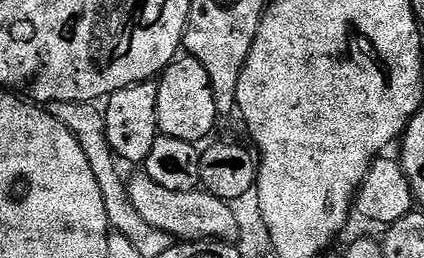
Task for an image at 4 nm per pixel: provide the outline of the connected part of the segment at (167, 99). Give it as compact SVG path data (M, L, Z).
M177 57L165 67L158 79L158 113L156 125L161 135L178 137L178 141L199 144L212 131L218 120L214 93L206 69L197 59Z

